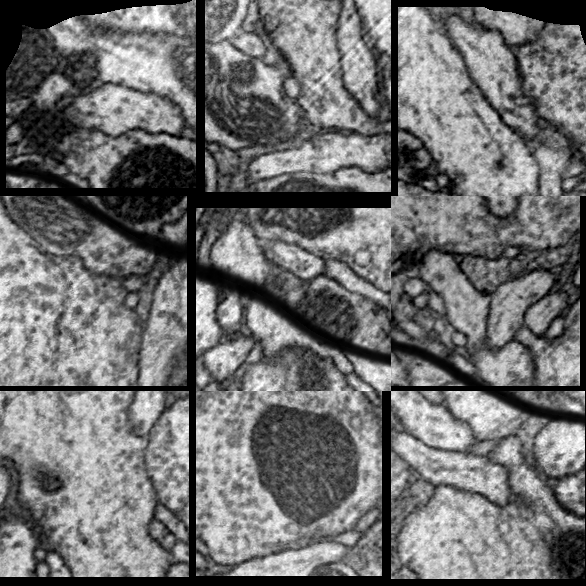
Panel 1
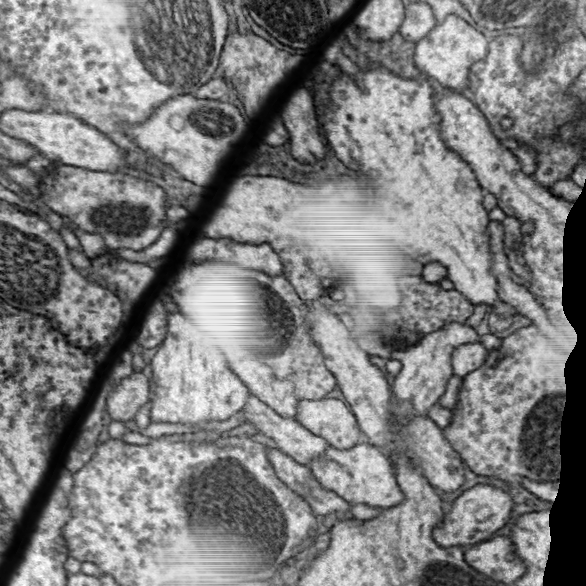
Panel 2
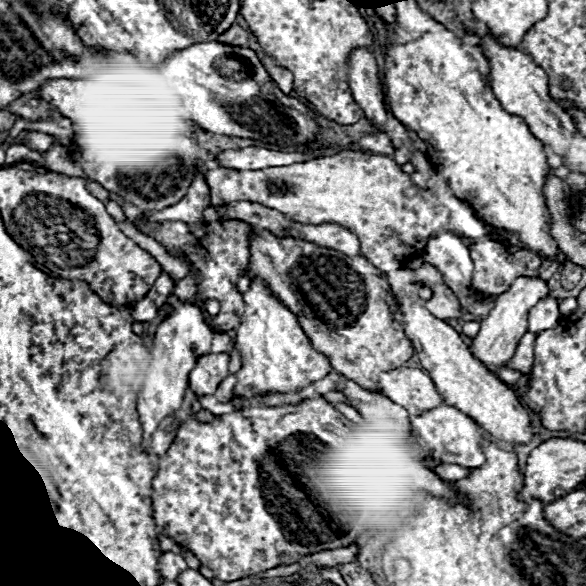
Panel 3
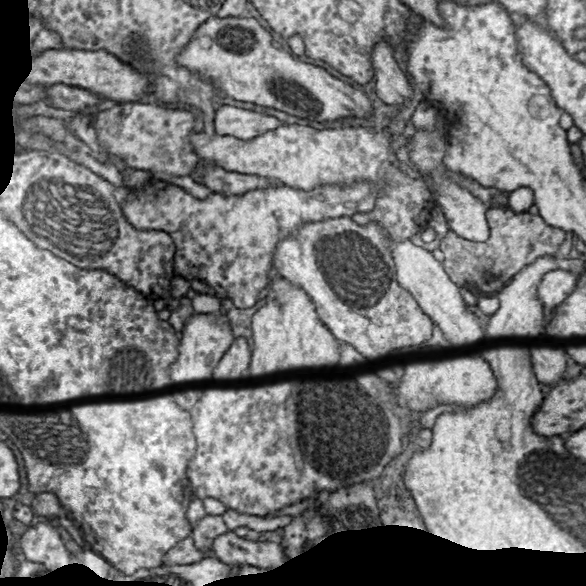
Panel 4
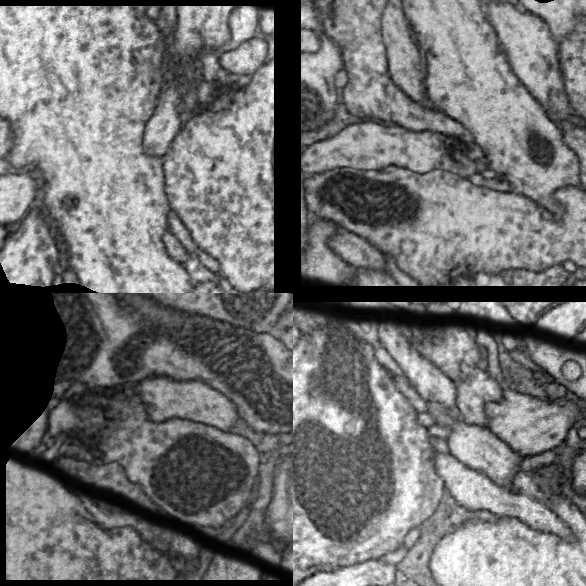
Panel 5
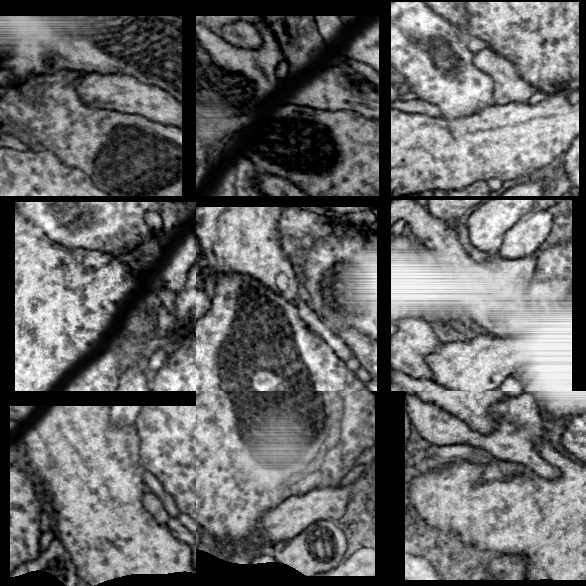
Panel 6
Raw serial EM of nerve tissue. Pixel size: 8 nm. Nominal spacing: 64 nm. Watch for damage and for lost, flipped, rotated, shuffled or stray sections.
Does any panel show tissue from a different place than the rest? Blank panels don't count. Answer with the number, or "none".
none

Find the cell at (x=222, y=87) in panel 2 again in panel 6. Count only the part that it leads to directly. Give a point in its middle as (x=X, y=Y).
(x=240, y=33)

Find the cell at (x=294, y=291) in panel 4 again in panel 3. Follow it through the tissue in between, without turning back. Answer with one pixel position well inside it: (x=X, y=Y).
(x=277, y=358)

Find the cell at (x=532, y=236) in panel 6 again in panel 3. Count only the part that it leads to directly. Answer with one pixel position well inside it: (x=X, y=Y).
(x=546, y=314)

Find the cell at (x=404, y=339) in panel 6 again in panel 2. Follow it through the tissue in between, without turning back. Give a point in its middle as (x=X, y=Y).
(x=333, y=421)

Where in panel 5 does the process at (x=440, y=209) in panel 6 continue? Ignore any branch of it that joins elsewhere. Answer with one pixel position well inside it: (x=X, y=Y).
(x=527, y=306)

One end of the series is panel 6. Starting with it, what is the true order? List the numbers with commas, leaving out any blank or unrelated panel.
6, 5, 1, 3, 2, 4

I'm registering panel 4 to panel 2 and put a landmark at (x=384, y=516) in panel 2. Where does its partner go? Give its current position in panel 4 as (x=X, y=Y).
(x=488, y=411)

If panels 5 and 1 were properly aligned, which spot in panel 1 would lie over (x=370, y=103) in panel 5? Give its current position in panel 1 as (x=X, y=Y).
(x=326, y=111)

